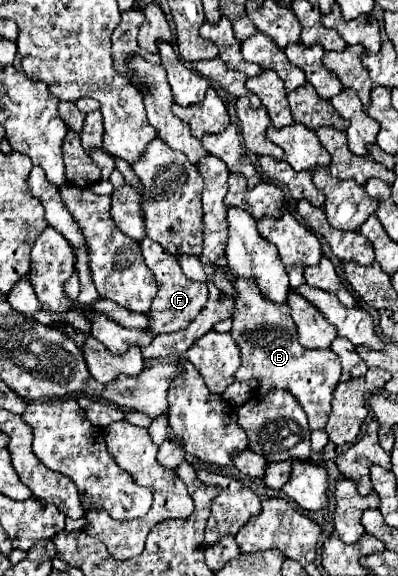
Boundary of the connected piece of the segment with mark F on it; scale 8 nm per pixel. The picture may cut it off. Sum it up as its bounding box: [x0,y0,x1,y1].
[140,238,208,336]

